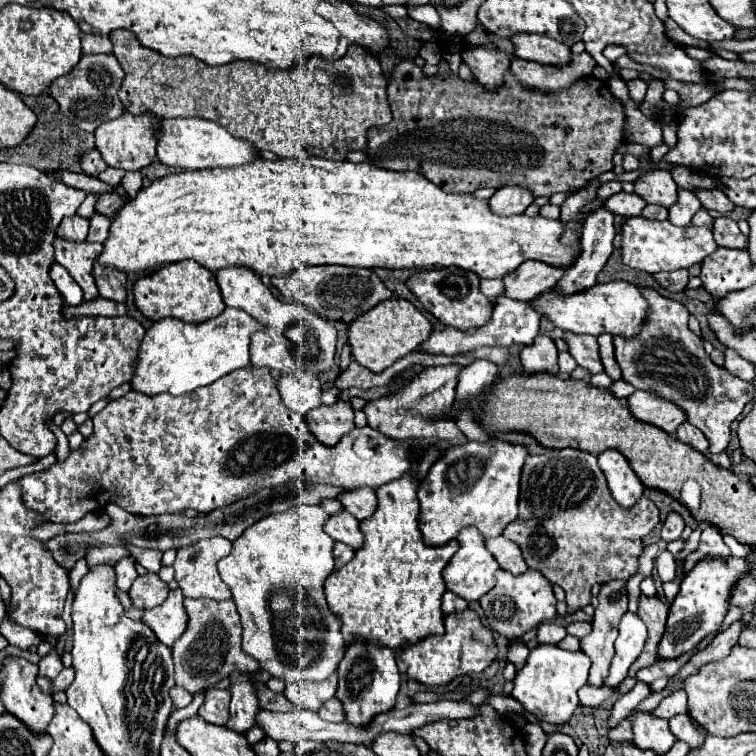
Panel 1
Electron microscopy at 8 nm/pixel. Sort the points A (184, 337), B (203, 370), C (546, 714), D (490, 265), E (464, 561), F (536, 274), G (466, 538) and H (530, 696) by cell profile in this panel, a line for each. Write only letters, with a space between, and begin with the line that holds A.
A B
C H
D
E G
F

